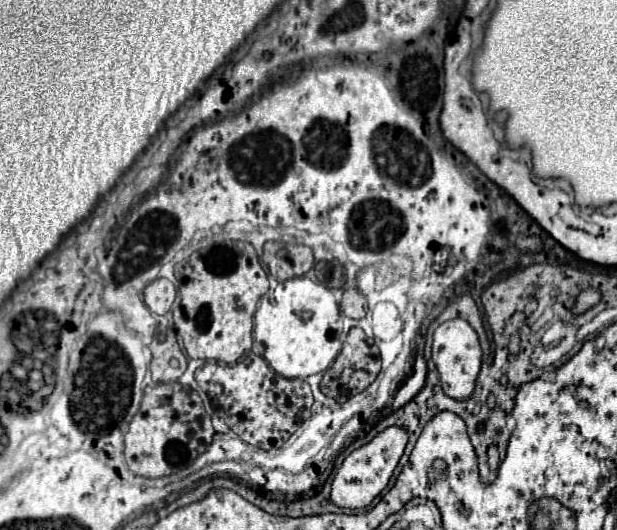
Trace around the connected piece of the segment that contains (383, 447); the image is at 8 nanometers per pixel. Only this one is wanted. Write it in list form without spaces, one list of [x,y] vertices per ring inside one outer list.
[[[389,426],[383,432],[379,432],[371,442],[365,446],[353,450],[343,466],[339,468],[335,480],[333,480],[333,490],[331,490],[331,500],[341,508],[351,510],[361,509],[369,506],[375,496],[381,494],[381,490],[389,484],[389,478],[393,476],[393,470],[405,450],[407,444],[407,432],[403,426]]]

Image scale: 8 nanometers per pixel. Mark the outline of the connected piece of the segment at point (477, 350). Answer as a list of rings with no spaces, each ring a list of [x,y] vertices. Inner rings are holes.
[[[455,318],[443,322],[433,334],[433,362],[441,376],[441,386],[449,398],[467,400],[475,392],[477,374],[481,370],[481,346],[477,332],[469,326],[469,322]]]

